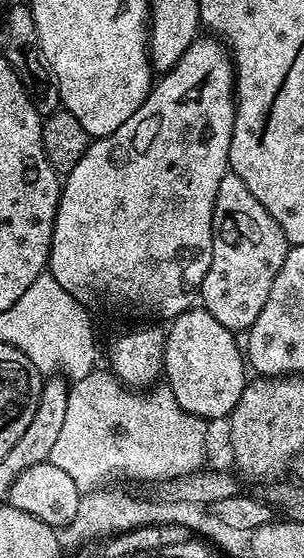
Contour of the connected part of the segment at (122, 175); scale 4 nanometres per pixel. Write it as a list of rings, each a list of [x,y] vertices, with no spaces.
[[[196,37],[189,49],[173,65],[173,69],[162,72],[157,82],[152,86],[147,99],[113,133],[109,133],[103,139],[94,140],[87,152],[81,157],[71,172],[65,175],[61,183],[59,208],[55,214],[55,232],[51,238],[51,257],[49,260],[49,273],[65,293],[72,295],[83,307],[96,309],[95,307],[120,307],[127,311],[131,303],[139,311],[152,315],[152,320],[170,321],[176,319],[181,313],[185,313],[196,302],[200,294],[205,273],[209,273],[209,265],[213,261],[213,205],[217,201],[217,189],[221,177],[229,174],[229,145],[233,141],[233,125],[235,124],[235,64],[233,56],[226,42],[215,39],[203,39]]]

